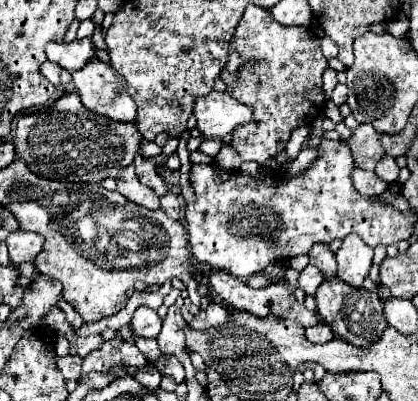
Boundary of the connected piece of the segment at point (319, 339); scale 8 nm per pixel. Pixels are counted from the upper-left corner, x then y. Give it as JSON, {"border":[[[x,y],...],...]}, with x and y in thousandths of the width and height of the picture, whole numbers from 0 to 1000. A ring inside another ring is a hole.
{"border":[[[768,805],[768,810],[754,810],[754,815],[734,815],[734,820],[730,820],[730,840],[734,840],[744,855],[778,855],[778,850],[792,850],[801,835],[797,835],[797,825],[787,820],[787,810]]]}

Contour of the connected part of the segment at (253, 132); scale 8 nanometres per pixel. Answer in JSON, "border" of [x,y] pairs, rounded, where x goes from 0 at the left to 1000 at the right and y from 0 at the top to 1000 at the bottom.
{"border":[[[596,12],[548,102],[548,142],[543,162],[529,177],[529,197],[543,212],[543,232],[562,242],[562,252],[581,252],[581,262],[605,272],[605,292],[591,312],[577,312],[572,322],[553,327],[553,367],[572,382],[581,401],[615,401],[634,406],[648,387],[663,387],[667,377],[682,372],[691,337],[701,322],[720,312],[744,312],[763,287],[778,282],[778,232],[773,232],[773,207],[768,187],[782,172],[782,147],[768,132],[763,117],[763,92],[739,72],[739,67],[682,67],[667,62],[653,42],[648,27],[629,17]]]}

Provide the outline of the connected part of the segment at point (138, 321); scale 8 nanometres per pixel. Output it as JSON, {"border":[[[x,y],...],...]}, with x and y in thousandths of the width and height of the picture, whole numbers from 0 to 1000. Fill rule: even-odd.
{"border":[[[333,766],[318,786],[313,815],[333,840],[376,840],[385,825],[385,791],[356,766]]]}

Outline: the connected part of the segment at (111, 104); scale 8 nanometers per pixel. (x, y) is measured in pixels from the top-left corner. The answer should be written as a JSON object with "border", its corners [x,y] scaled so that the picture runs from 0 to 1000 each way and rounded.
{"border":[[[227,147],[203,172],[170,182],[170,192],[208,277],[289,307],[323,302],[323,257],[304,229],[301,200],[270,177],[256,157]]]}

